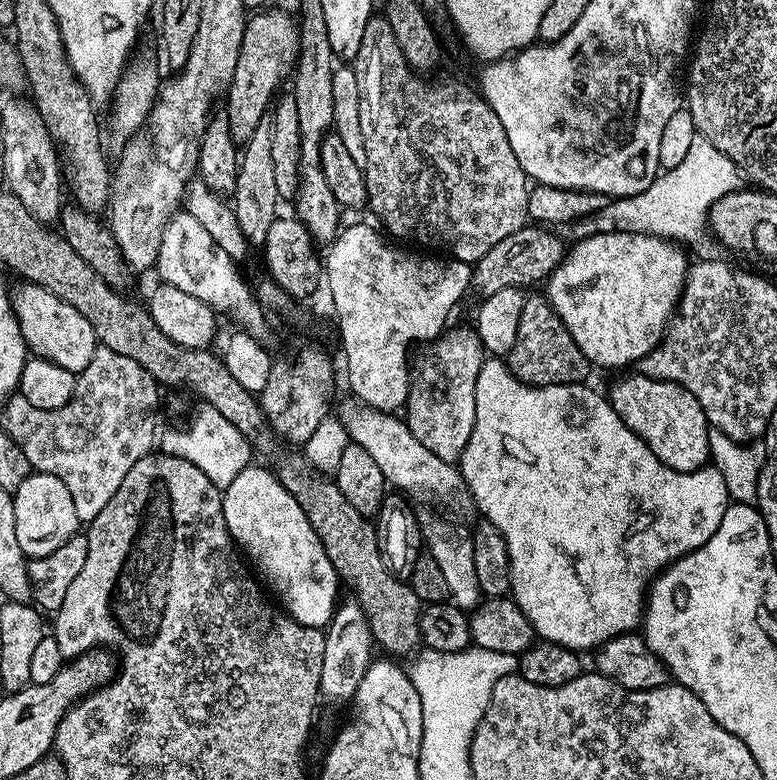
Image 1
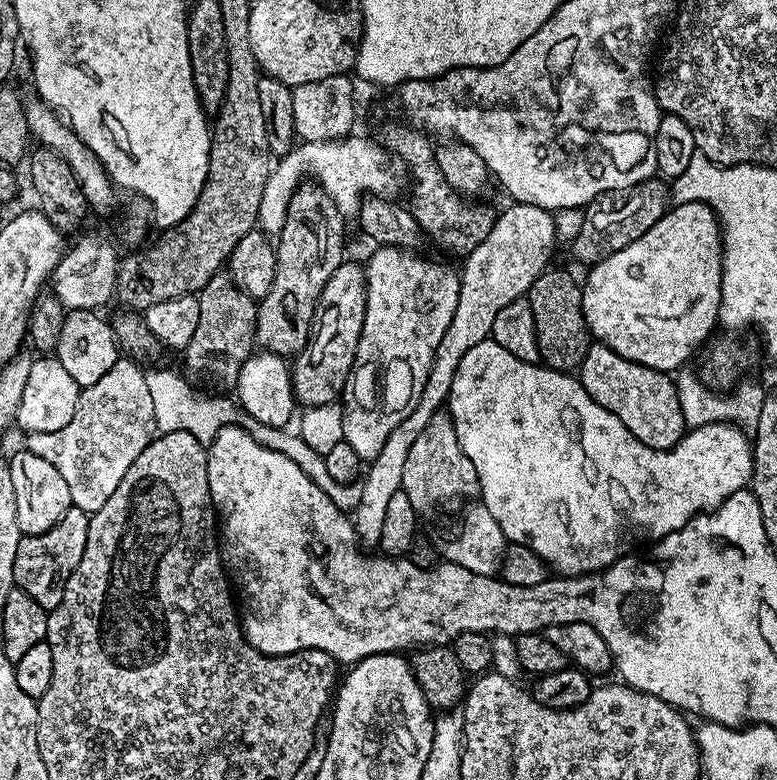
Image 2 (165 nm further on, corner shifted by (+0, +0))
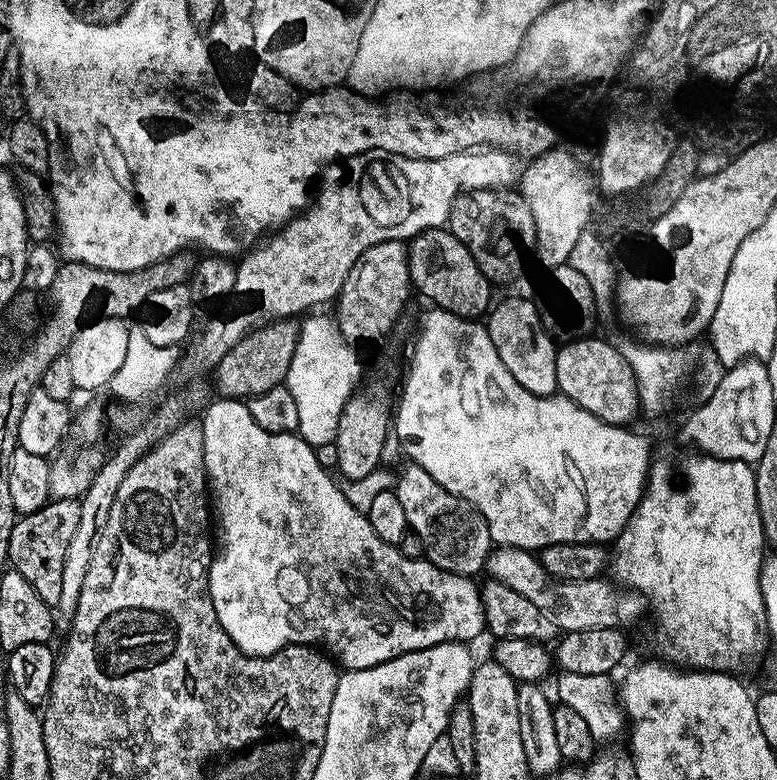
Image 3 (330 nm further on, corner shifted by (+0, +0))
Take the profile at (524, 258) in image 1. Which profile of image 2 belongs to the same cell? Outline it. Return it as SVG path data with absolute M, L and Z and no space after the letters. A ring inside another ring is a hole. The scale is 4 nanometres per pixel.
M658 178L644 180L633 187L622 190L608 190L585 205L582 230L572 245L575 258L583 266L591 266L617 253L630 242L636 241L650 230L667 212L670 202L670 190L665 181Z

